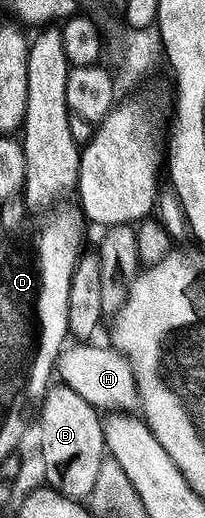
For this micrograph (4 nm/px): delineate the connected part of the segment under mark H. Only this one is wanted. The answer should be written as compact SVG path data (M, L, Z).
M66 345L57 358L56 377L101 412L132 411L138 405L139 399L137 381L133 375L131 364L120 350L114 350L108 345L105 345L106 347L93 345Z

